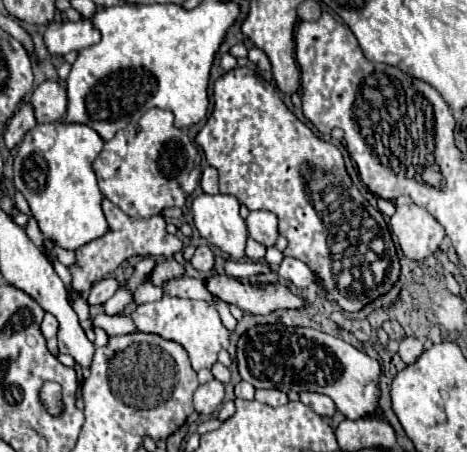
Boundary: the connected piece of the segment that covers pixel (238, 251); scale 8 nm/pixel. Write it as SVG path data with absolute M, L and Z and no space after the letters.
M201 194L193 200L193 218L199 234L235 260L245 256L247 226L239 216L239 202L229 194Z

